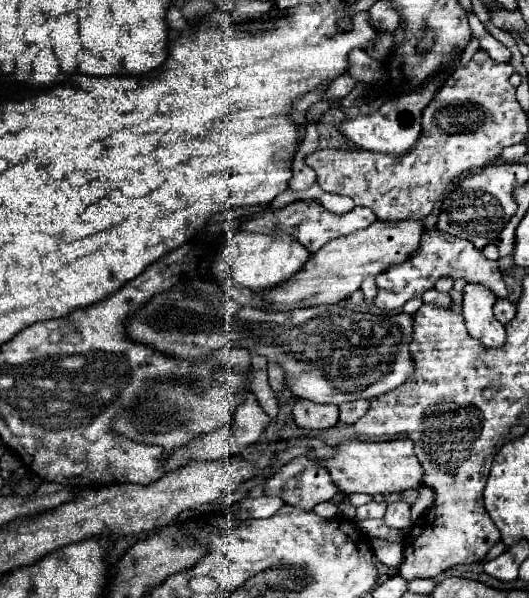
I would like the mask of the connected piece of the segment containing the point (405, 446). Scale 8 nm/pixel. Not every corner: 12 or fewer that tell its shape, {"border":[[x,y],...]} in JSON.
{"border":[[409,438],[345,440],[319,460],[345,494],[423,484]]}

